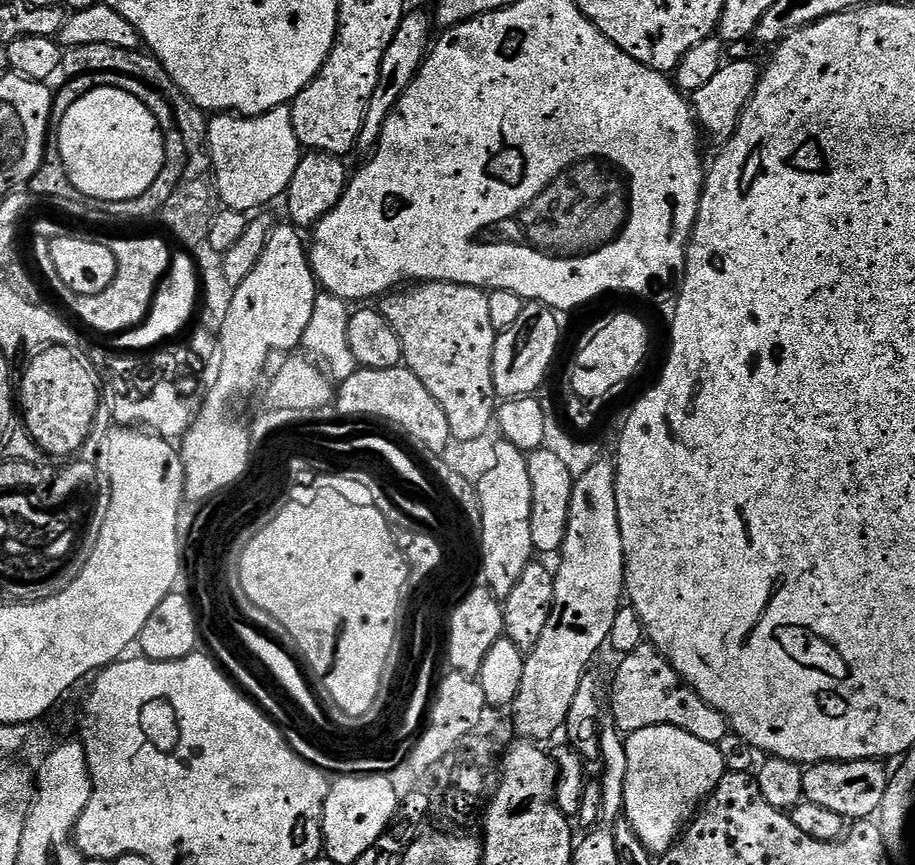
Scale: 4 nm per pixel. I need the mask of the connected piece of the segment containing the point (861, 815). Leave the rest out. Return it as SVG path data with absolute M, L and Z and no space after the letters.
M826 760L805 767L804 800L826 810L834 810L834 814L848 822L871 817L879 809L888 784L889 773L884 772L882 765L880 760Z

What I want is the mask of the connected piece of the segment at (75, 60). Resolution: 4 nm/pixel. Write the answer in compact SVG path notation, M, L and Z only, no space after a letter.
M99 44L98 46L74 46L64 52L62 62L58 62L58 67L54 69L54 74L46 81L49 88L59 90L66 86L74 78L79 76L94 76L109 72L117 76L133 76L135 80L141 80L143 84L156 92L160 92L166 98L166 102L172 108L172 113L176 119L175 131L182 142L186 142L189 150L196 148L203 149L208 143L208 120L206 114L190 98L186 98L184 91L176 86L176 83L166 74L166 70L155 56L147 51L135 48L134 50L122 50L122 46L110 46L109 44Z

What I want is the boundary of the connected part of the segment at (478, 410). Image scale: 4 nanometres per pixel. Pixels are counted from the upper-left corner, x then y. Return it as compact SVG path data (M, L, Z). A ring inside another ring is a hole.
M441 280L420 282L415 286L408 286L385 295L379 301L378 311L384 315L386 322L390 322L390 326L394 326L394 334L398 334L398 342L402 342L403 367L418 374L422 386L426 386L426 390L434 394L438 406L442 406L446 419L450 422L452 438L470 442L470 438L489 435L498 407L492 373L492 359L498 334L490 322L488 292L483 288L471 288L465 284L447 284Z

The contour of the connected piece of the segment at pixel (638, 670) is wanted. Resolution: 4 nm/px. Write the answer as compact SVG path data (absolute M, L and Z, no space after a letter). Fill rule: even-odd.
M643 642L637 646L636 649L630 650L622 656L620 665L616 668L616 677L612 680L612 720L611 723L619 728L621 733L627 734L630 732L637 732L638 730L646 730L646 726L678 726L678 730L686 730L686 734L694 734L694 738L702 738L702 742L710 742L711 744L720 746L723 745L723 740L730 736L730 729L728 727L728 720L718 710L714 710L714 706L710 706L701 698L694 689L686 684L677 672L670 666L670 662L661 654L656 647L650 642Z

